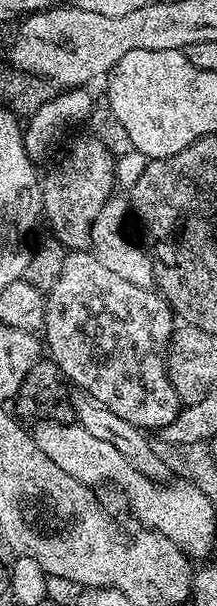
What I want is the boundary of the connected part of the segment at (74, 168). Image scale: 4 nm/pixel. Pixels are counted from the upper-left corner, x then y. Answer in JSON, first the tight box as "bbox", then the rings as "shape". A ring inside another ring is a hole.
{"bbox":[42,135,116,250],"shape":[[[93,135],[78,138],[64,157],[45,175],[42,184],[43,218],[50,229],[51,238],[60,241],[67,250],[87,250],[90,247],[91,225],[104,204],[104,199],[111,195],[110,189],[116,177],[116,161],[110,151]]]}

